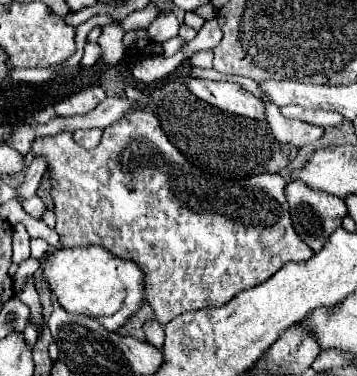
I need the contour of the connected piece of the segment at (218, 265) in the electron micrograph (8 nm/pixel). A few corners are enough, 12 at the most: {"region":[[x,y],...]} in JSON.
{"region":[[150,112],[32,142],[64,248],[166,324],[314,250],[280,174],[220,180]]}

